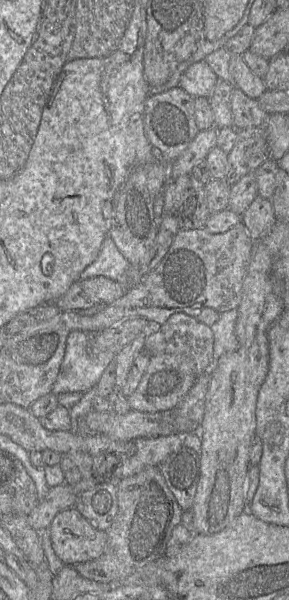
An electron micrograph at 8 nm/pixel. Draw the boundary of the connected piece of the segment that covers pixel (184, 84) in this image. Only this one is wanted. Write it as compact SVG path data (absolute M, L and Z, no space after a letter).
M203 60L187 68L180 78L179 86L194 98L209 98L217 82L217 75Z

